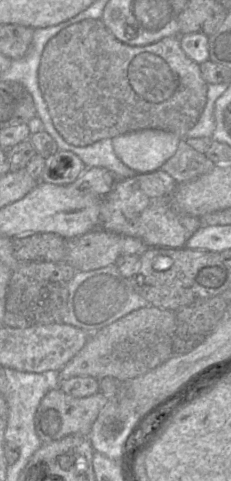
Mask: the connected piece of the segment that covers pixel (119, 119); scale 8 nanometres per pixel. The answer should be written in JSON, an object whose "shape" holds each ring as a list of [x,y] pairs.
{"shape":[[[101,19],[85,20],[71,24],[50,39],[43,53],[39,82],[55,129],[67,143],[75,146],[88,146],[102,139],[112,139],[142,129],[164,130],[184,138],[187,132],[199,121],[207,103],[208,83],[201,75],[200,65],[191,60],[182,50],[179,37],[165,37],[152,44],[131,46],[119,41]]]}

